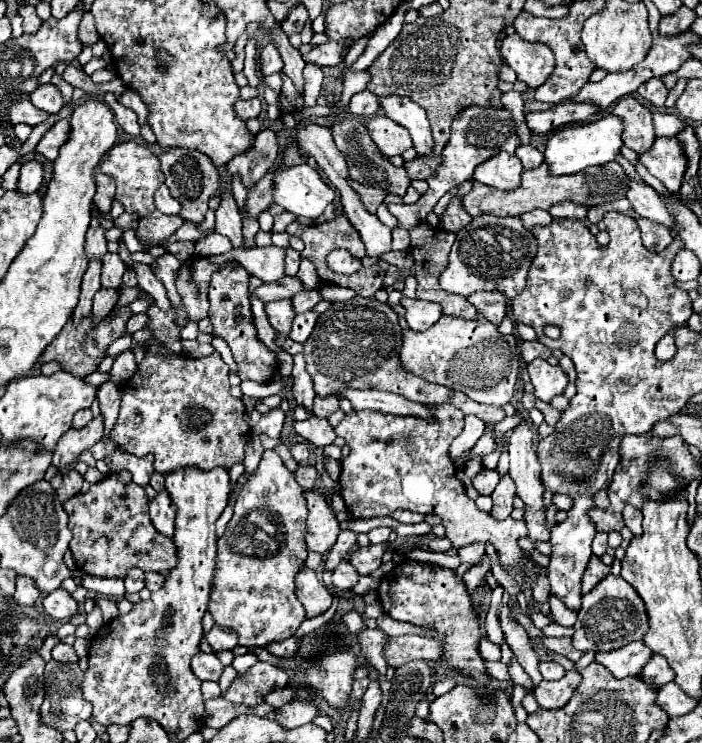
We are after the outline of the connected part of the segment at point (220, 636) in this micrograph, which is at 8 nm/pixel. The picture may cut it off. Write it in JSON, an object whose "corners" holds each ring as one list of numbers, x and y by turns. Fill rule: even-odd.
{"corners":[[214,626,214,628,206,634,206,640,208,640,210,646,214,648,214,652,218,652,218,650,232,650,232,648,238,644,238,634,230,632,230,628]]}

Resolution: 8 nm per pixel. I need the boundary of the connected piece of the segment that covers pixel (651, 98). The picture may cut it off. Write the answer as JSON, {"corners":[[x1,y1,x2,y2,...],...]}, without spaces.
{"corners":[[652,78,646,80,646,84,640,84,640,88,636,90,642,98,646,98,648,102,652,102,654,106,664,106,666,96,668,96,668,88,664,86,664,82,660,78]]}

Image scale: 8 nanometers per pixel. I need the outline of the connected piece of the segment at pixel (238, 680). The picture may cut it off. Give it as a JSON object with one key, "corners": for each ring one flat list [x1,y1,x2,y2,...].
{"corners":[[256,662,250,670,244,674,238,674,224,698,228,702,240,702,246,706,258,706,264,702,264,698,288,684,288,674,272,664]]}

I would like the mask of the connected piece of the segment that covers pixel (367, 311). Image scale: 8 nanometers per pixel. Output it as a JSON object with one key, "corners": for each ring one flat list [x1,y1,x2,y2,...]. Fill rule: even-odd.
{"corners":[[354,296,350,302,334,302,324,314,320,314,310,338,304,342,306,370,314,380,316,396,340,396,346,388,374,388,396,392,412,402,426,406,454,404,464,416,474,414,484,424,498,424,504,420,500,406,488,406,470,400,464,392,428,382,408,370,404,370,398,350,402,348,402,328,396,312,376,298]]}

